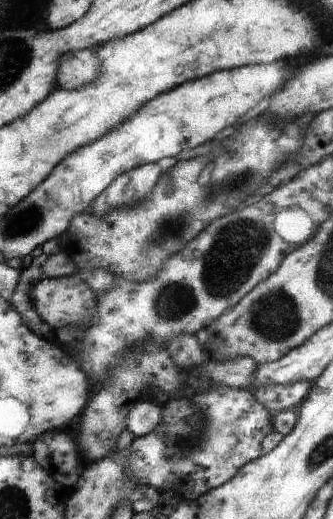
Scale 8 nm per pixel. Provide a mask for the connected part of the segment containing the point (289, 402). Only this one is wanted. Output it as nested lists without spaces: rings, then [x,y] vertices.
[[[300,380],[291,384],[260,386],[254,390],[255,398],[274,415],[292,409],[296,403],[305,401],[312,389],[312,382]]]

